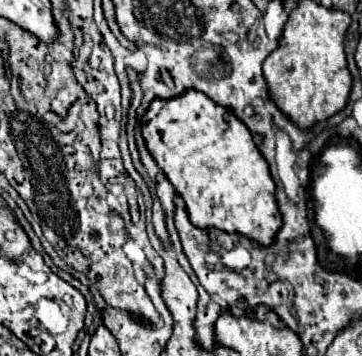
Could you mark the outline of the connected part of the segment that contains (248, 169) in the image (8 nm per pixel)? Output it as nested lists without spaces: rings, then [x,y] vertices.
[[[186,89],[184,93],[172,99],[156,97],[148,105],[148,111],[140,121],[140,131],[150,155],[164,171],[168,181],[174,185],[174,189],[180,193],[180,197],[184,199],[186,213],[194,225],[206,229],[216,227],[222,231],[248,235],[250,239],[256,239],[262,245],[270,245],[274,233],[282,225],[282,217],[278,213],[278,205],[274,197],[276,185],[270,177],[266,159],[262,157],[256,143],[252,141],[250,131],[236,117],[232,109],[214,103],[210,97],[206,97],[196,89]]]

